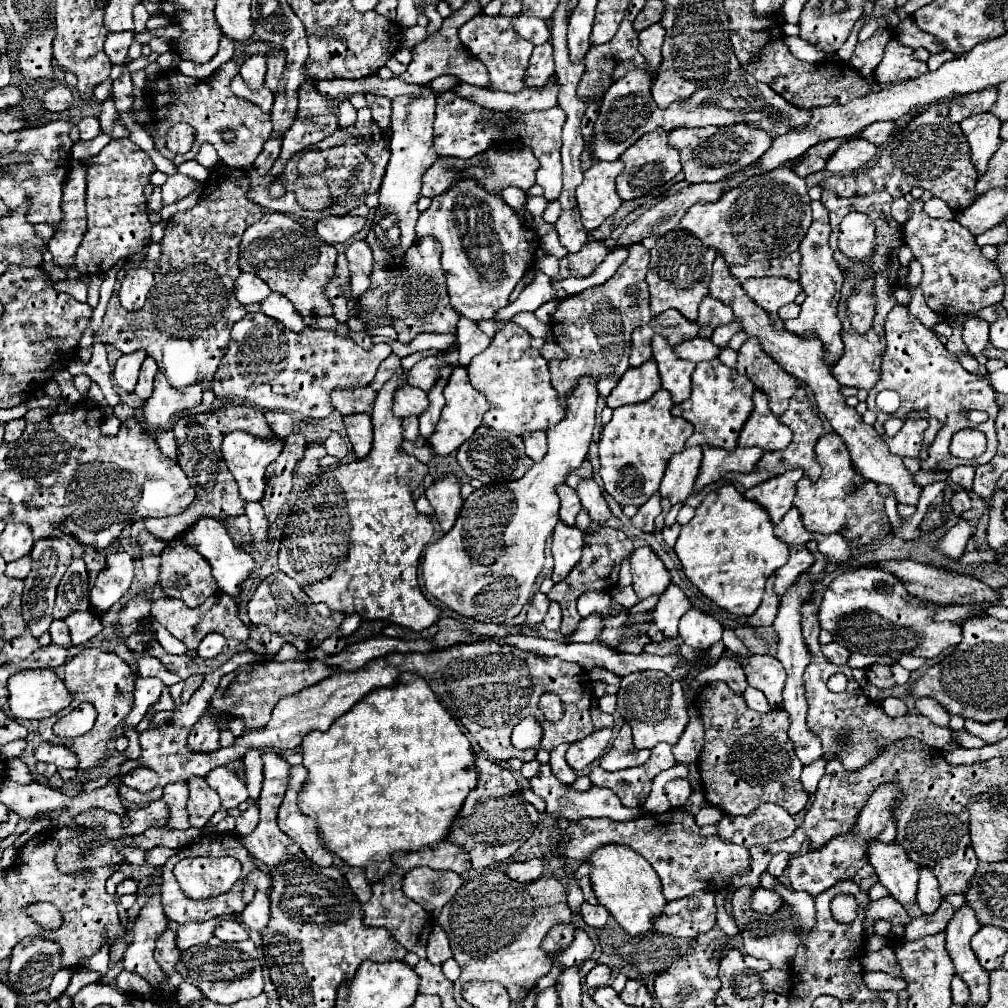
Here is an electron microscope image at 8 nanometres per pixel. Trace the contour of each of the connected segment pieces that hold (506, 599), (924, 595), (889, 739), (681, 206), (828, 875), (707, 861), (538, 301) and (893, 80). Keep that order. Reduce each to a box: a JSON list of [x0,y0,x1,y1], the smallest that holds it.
[[423,376,597,624],[881,560,999,604],[801,600,957,772],[615,180,727,248],[787,784,901,898],[557,810,749,902],[495,270,557,322],[875,32,927,84]]

